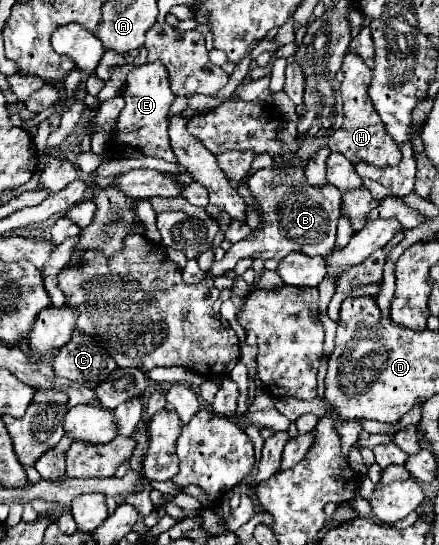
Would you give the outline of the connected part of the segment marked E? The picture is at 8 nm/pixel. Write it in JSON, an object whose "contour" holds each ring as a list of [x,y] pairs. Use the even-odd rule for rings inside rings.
{"contour":[[[151,62],[151,64],[133,68],[127,76],[127,88],[123,92],[123,98],[125,98],[125,108],[119,114],[117,128],[111,136],[113,140],[109,142],[107,152],[113,158],[123,158],[129,150],[135,148],[147,156],[175,160],[175,154],[171,152],[171,146],[169,146],[169,134],[167,134],[167,114],[175,96],[169,88],[165,66],[161,62]]]}

